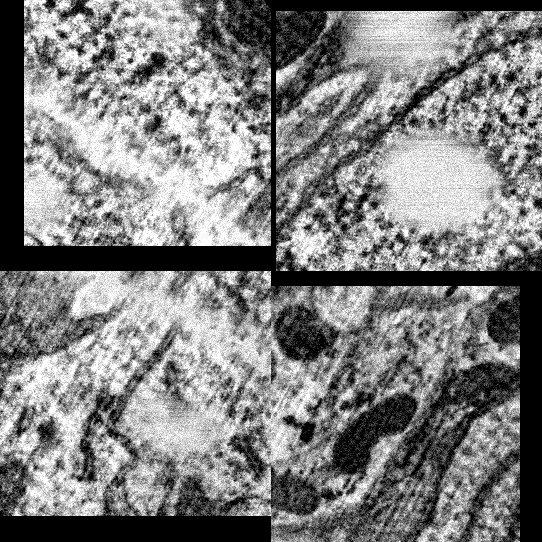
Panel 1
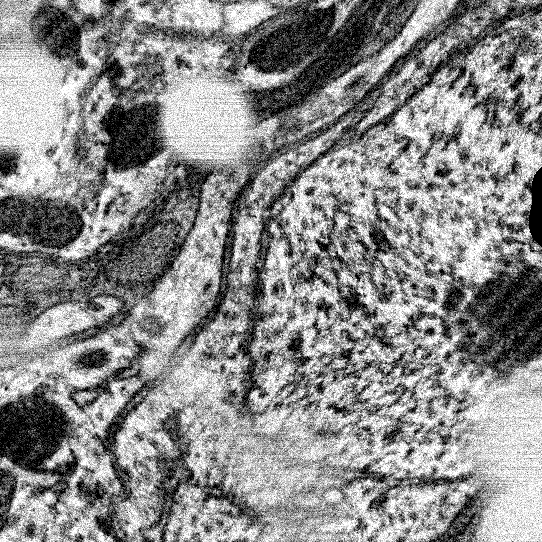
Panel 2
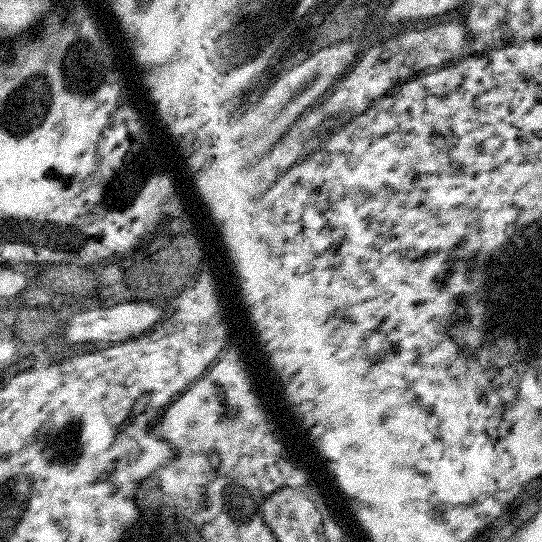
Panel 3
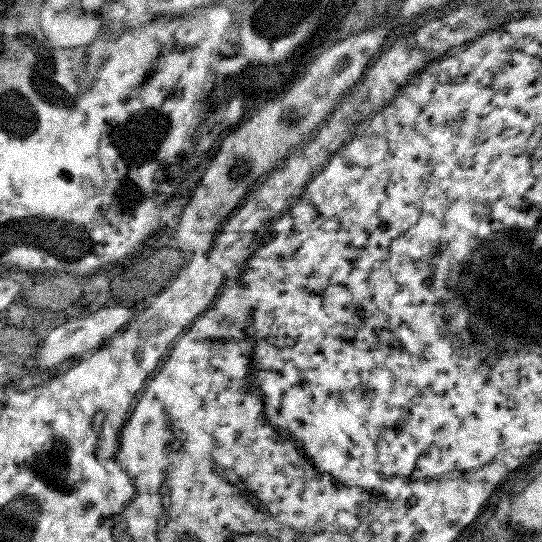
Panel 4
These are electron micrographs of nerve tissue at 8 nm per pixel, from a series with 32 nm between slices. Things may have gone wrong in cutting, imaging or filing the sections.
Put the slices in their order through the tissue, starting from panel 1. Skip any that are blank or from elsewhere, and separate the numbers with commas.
1, 3, 4, 2

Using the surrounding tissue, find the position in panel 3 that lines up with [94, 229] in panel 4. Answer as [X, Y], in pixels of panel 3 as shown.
[84, 225]

